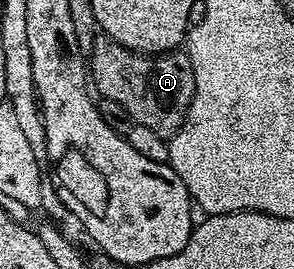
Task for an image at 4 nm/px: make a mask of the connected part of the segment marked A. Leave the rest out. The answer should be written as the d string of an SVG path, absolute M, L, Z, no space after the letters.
M102 35L96 36L94 45L89 49L89 77L97 93L97 88L99 88L98 96L100 98L113 103L121 103L121 107L125 107L125 111L129 111L134 124L149 127L149 131L157 131L157 135L168 139L185 123L189 103L193 99L195 90L193 63L188 59L186 52L172 51L154 55L134 53L132 49L121 47L121 43Z

